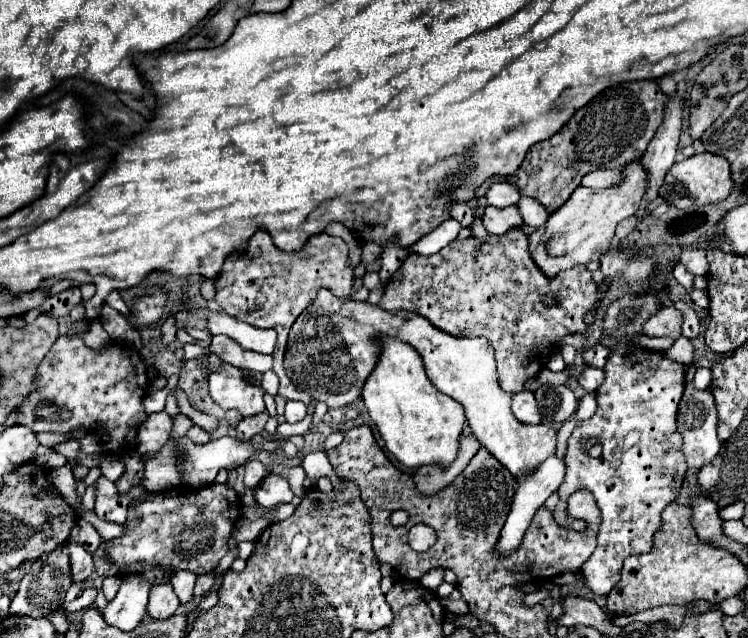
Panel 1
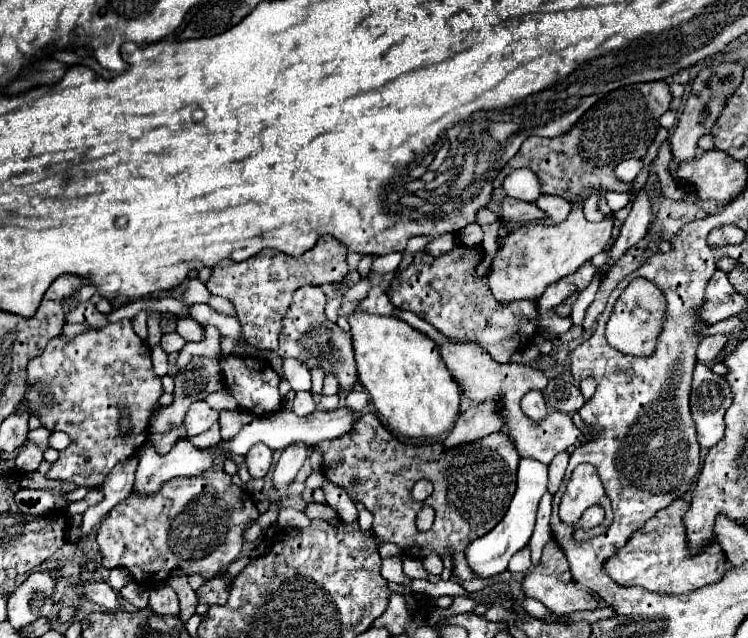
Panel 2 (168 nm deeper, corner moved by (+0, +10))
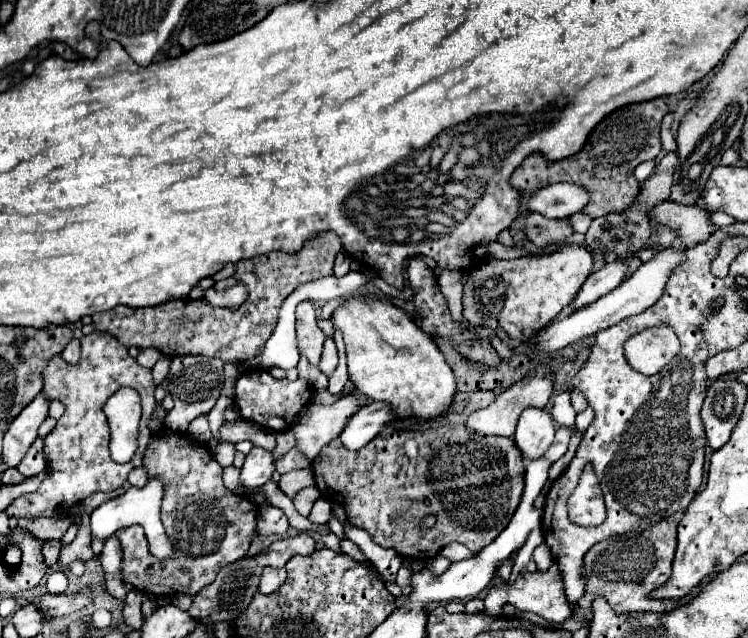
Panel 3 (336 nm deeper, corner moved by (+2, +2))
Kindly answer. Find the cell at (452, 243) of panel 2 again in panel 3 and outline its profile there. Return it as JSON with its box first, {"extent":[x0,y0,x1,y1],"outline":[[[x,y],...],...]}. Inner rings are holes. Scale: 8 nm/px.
{"extent":[525,212,573,246],"outline":[[[529,212],[525,218],[525,234],[537,246],[547,246],[547,244],[565,242],[565,238],[573,234],[573,230],[565,218],[549,220],[537,212]]]}

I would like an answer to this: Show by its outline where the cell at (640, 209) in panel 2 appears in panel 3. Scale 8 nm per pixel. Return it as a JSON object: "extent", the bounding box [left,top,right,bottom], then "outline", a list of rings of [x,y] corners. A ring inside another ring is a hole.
{"extent":[573,258,627,308],"outline":[[[617,258],[613,262],[607,262],[603,268],[593,272],[585,280],[585,284],[581,286],[577,298],[573,300],[573,306],[581,308],[581,306],[593,304],[597,298],[601,298],[601,296],[609,294],[611,290],[615,290],[625,280],[625,274],[627,274],[627,260]]]}

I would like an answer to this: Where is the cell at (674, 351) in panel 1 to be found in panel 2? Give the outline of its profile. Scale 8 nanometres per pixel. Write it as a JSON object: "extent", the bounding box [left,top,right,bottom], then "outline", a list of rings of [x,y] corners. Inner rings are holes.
{"extent":[697,334,729,364],"outline":[[[715,334],[715,336],[707,336],[701,340],[699,348],[697,348],[697,358],[701,364],[711,364],[715,362],[715,358],[723,352],[723,348],[729,344],[729,336],[723,334]]]}

